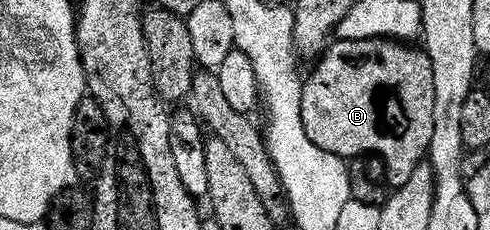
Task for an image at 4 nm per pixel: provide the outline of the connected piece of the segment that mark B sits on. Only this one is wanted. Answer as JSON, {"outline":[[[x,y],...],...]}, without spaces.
{"outline":[[[385,37],[363,41],[335,40],[317,58],[314,74],[302,86],[302,118],[304,131],[316,147],[343,159],[358,159],[362,153],[375,153],[386,164],[386,177],[391,190],[404,187],[408,179],[427,160],[432,143],[436,87],[432,79],[432,63],[421,48]]]}

